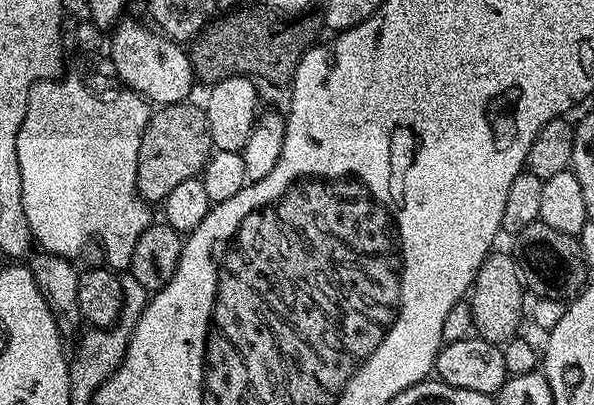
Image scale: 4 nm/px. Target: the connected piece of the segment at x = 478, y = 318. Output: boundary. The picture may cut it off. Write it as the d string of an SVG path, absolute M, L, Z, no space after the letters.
M494 251L487 256L486 261L483 265L478 266L477 273L473 274L472 277L472 288L469 290L468 293L468 300L470 306L472 307L472 319L474 320L474 333L477 336L483 337L484 340L492 342L493 345L501 346L503 343L507 341L511 341L513 337L519 336L520 330L518 329L522 325L522 317L524 321L524 305L522 309L522 293L524 294L524 277L523 274L520 272L520 265L519 265L519 273L518 273L518 265L516 262L513 261L512 258L509 257L506 253L498 253L499 251Z

